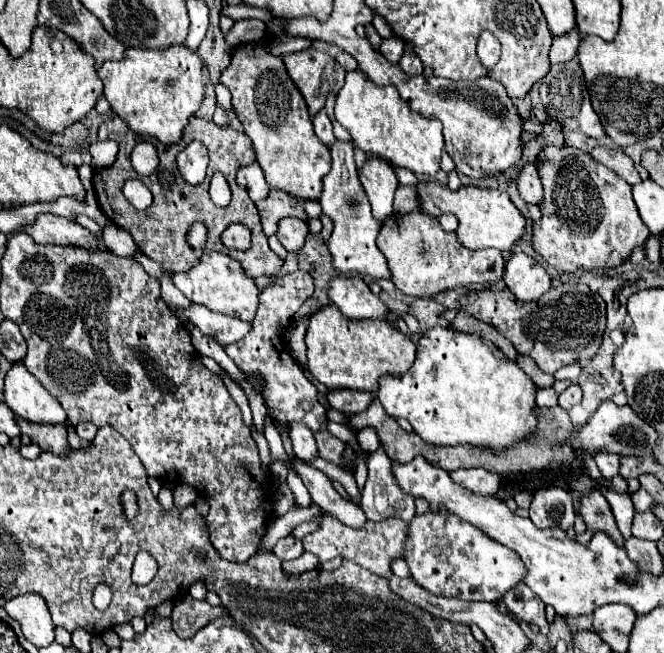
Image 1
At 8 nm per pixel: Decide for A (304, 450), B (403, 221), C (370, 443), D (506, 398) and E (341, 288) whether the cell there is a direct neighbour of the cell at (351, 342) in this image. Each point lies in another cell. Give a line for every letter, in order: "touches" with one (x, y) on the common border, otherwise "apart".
A: apart
B: apart
C: apart
D: touches (403, 372)
E: touches (354, 319)

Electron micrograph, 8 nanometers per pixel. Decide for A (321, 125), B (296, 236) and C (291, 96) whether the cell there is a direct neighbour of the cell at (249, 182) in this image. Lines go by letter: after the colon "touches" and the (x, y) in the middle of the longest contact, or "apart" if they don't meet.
A: apart
B: apart
C: touches (263, 173)

